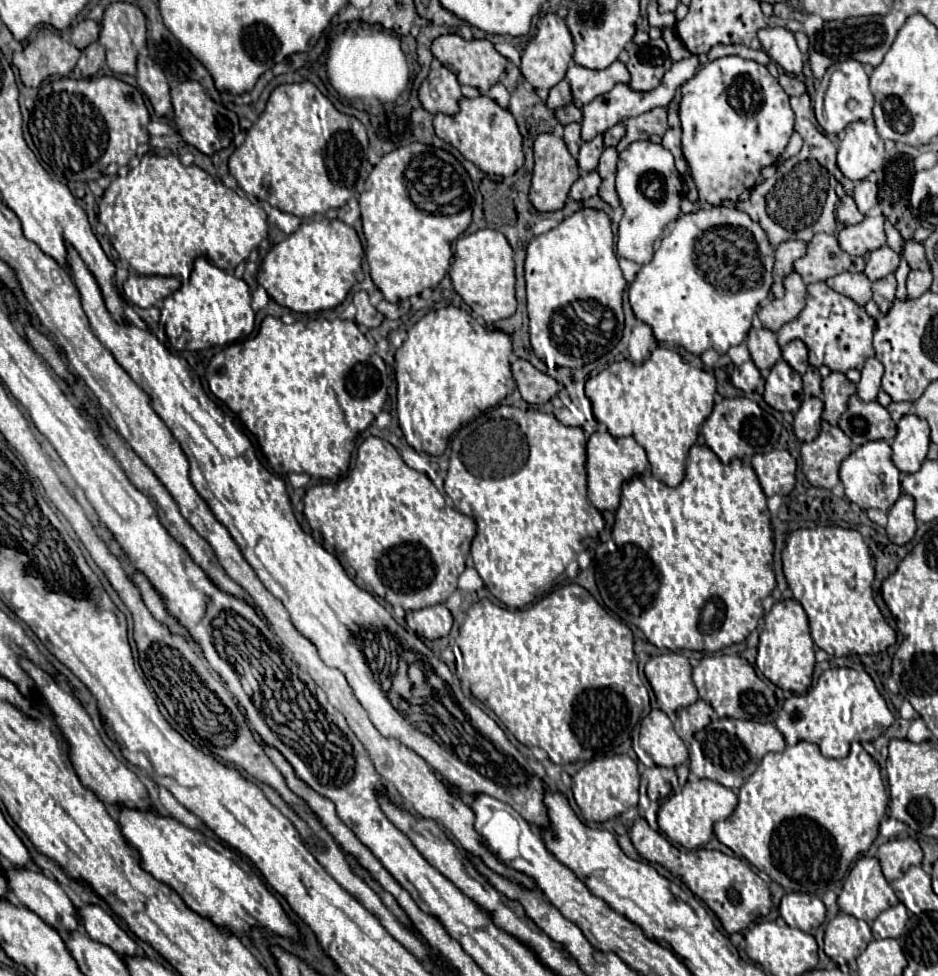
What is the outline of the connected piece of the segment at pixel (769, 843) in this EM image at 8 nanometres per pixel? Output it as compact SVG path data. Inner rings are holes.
M799 741L793 747L785 747L781 753L767 753L763 757L757 771L743 783L733 815L715 825L715 835L738 857L743 857L759 871L763 869L787 893L801 891L819 895L843 881L849 865L859 853L871 847L886 816L887 799L879 765L857 741L851 743L851 751L845 759L827 759L815 743Z

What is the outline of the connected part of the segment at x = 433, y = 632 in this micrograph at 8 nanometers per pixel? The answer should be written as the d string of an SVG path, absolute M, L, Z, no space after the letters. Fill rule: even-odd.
M437 604L406 613L407 626L425 639L439 639L448 635L453 617L444 604Z

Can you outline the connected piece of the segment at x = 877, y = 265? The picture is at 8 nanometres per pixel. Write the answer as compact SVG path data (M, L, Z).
M887 245L865 255L865 275L871 281L883 279L885 275L893 273L897 267L899 267L899 255Z

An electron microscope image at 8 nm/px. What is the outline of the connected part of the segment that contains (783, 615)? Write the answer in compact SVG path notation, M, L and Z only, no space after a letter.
M783 599L765 615L763 631L759 635L757 669L777 687L793 693L805 693L811 685L815 667L815 645L809 635L805 609L797 599Z

